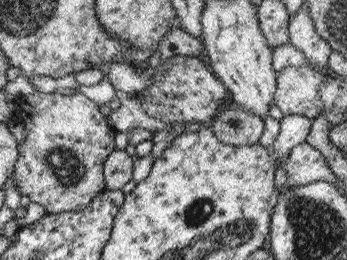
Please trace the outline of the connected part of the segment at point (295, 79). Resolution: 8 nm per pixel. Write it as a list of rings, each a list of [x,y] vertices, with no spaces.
[[[312,65],[284,67],[275,75],[273,103],[286,115],[302,115],[311,120],[321,114],[318,91],[331,74]]]

